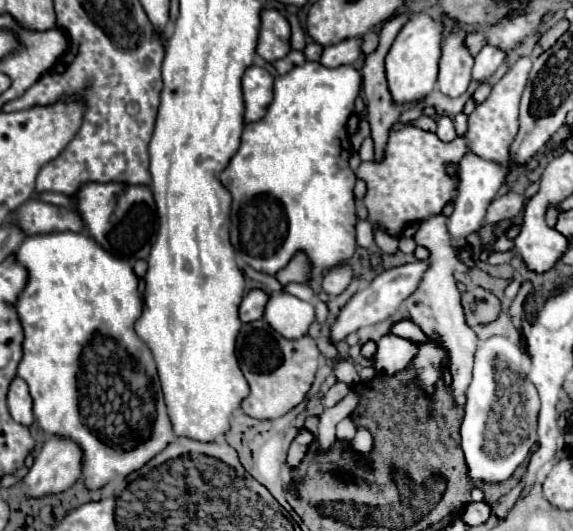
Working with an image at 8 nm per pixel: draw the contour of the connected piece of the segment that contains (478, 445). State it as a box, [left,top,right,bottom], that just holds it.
[461,337,539,487]

